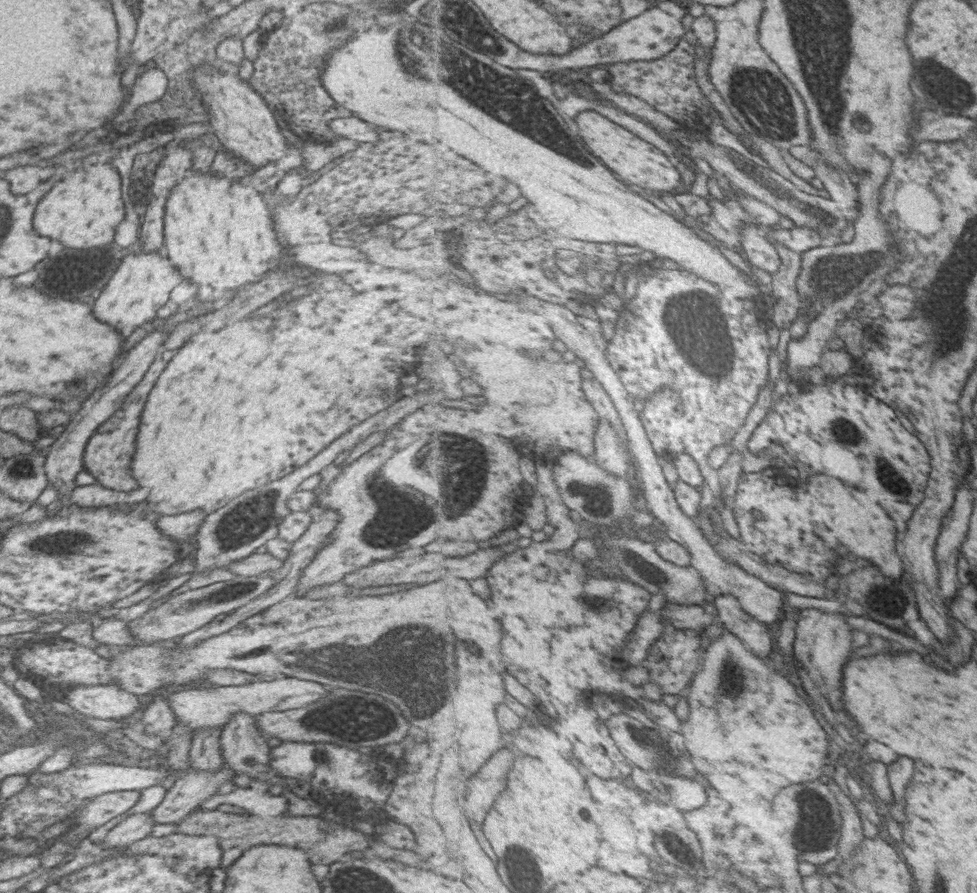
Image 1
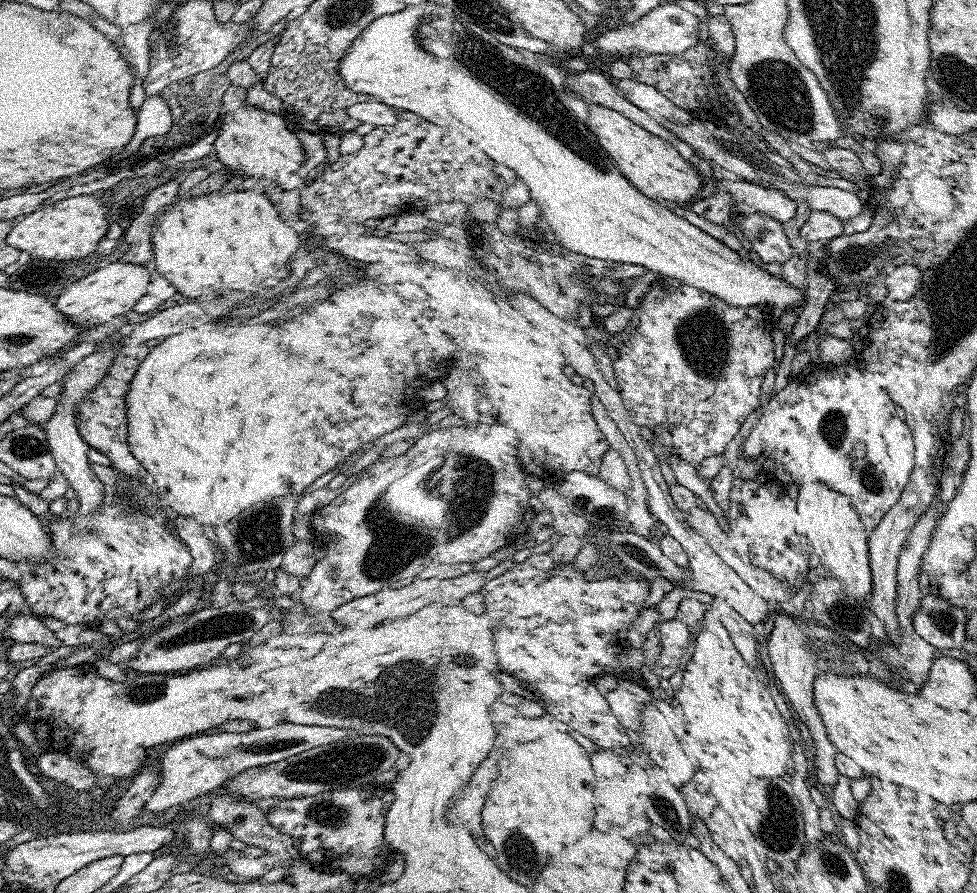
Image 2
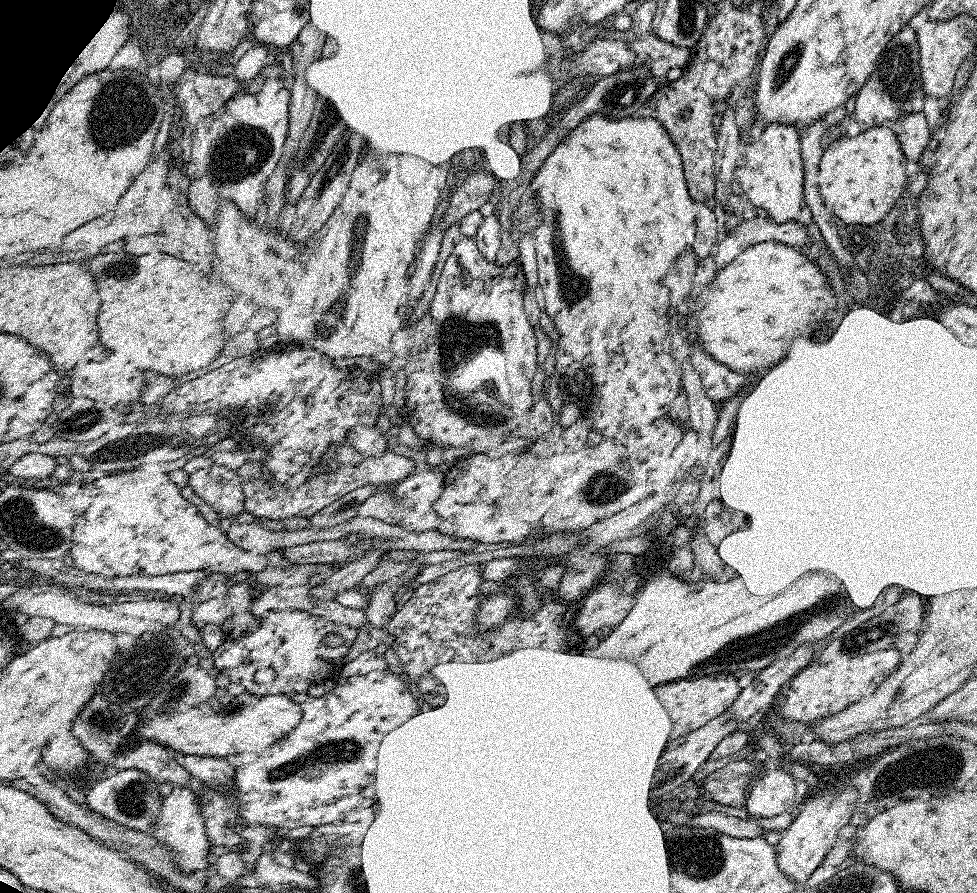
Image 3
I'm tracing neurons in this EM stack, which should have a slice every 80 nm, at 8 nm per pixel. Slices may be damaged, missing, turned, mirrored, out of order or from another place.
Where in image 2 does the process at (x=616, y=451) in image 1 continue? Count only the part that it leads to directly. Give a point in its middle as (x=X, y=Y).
(x=614, y=470)

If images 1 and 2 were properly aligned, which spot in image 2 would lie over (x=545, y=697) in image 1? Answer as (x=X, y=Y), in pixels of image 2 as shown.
(x=552, y=686)

